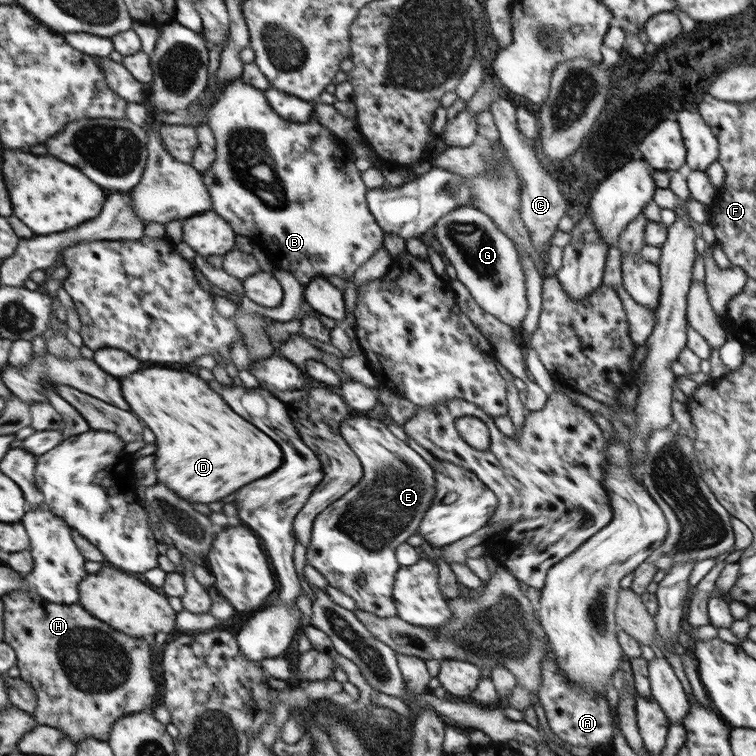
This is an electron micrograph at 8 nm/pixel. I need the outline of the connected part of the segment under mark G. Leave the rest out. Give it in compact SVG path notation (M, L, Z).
M459 207L447 212L447 215L437 219L434 224L437 242L441 244L441 254L455 269L456 280L467 290L477 306L494 316L499 322L515 328L523 323L529 311L529 300L526 296L527 279L524 277L522 262L513 244L509 244L509 236L502 233L489 220L489 216L474 207Z

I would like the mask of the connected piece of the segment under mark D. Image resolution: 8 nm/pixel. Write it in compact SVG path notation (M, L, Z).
M147 368L123 378L123 392L133 412L157 434L159 482L183 494L185 500L209 504L233 494L247 482L281 466L283 450L261 430L229 410L207 384L191 372Z

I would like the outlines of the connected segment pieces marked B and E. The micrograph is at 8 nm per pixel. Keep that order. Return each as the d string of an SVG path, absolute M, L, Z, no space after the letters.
M237 77L223 85L221 92L206 110L206 125L215 138L215 160L213 160L211 168L201 175L201 181L209 193L211 211L215 212L217 216L225 218L231 225L233 232L247 236L251 244L262 248L270 257L271 264L275 269L281 268L281 271L289 272L300 284L307 284L316 277L324 276L339 276L341 279L351 278L355 270L379 248L381 240L384 240L383 231L369 212L368 204L365 204L365 198L367 198L365 186L359 178L359 172L353 166L354 153L342 140L338 140L336 136L333 136L317 122L313 110L307 122L303 122L301 125L291 123L289 120L281 118L273 110L266 99L265 92L250 84L245 84Z
M351 413L349 418L339 424L338 431L360 460L362 475L354 487L326 506L313 519L310 543L305 546L306 564L316 568L329 586L338 588L345 596L349 596L357 609L373 613L379 618L389 618L397 614L392 599L394 576L401 567L396 560L396 547L419 530L420 520L424 518L436 494L436 474L433 474L423 458L419 458L409 446L395 438L385 428L385 424L367 418L365 414Z

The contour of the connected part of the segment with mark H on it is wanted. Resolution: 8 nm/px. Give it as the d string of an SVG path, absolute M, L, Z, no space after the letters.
M18 589L3 596L5 600L4 642L16 650L20 678L29 682L38 695L34 717L39 725L59 728L79 743L87 736L95 736L108 742L114 724L131 712L143 712L153 708L157 702L159 684L153 676L153 652L151 646L141 638L131 638L117 632L109 624L89 614L83 606L57 604L40 594Z

